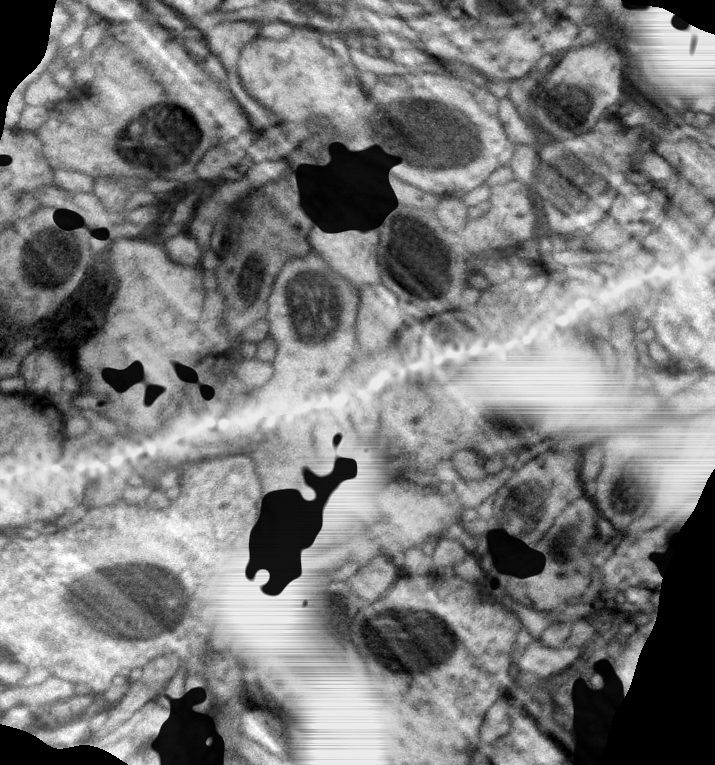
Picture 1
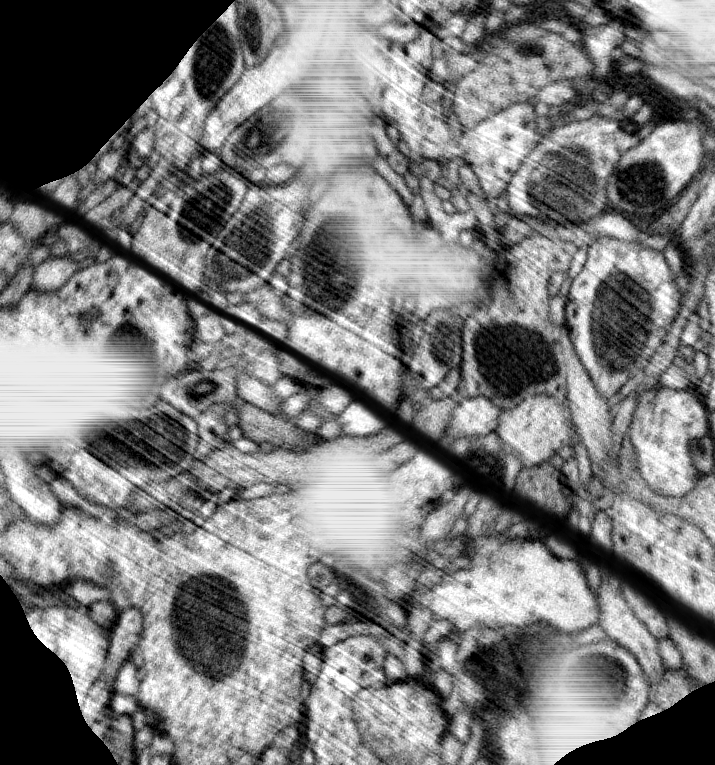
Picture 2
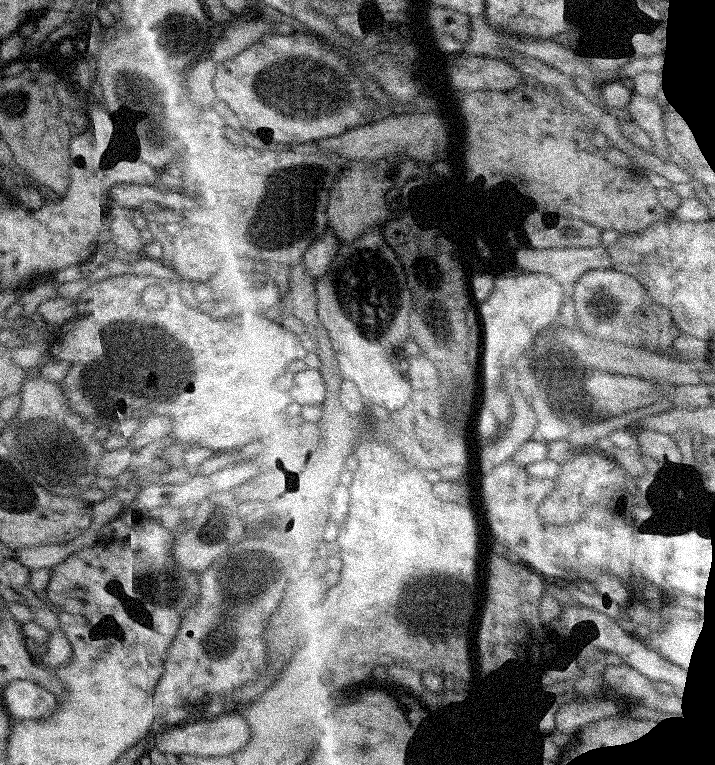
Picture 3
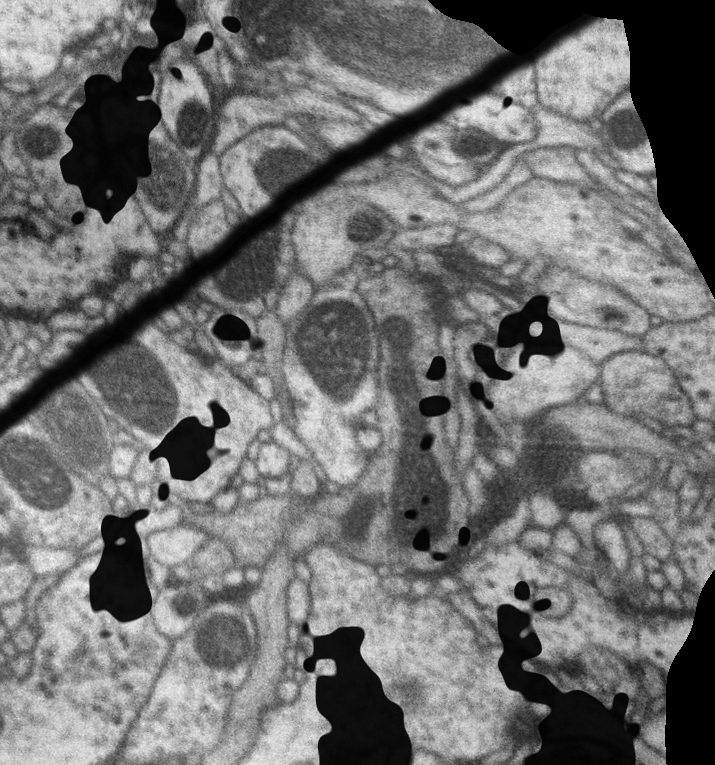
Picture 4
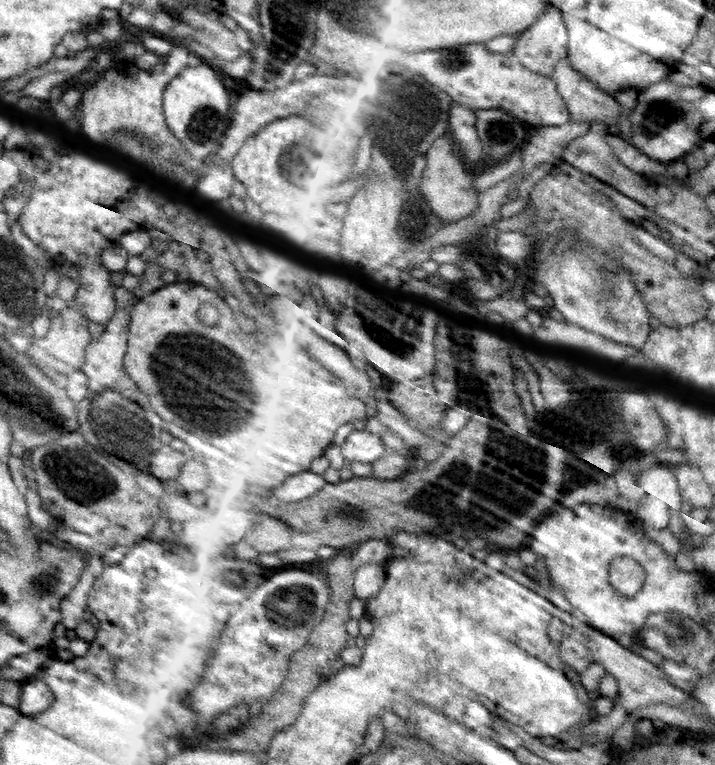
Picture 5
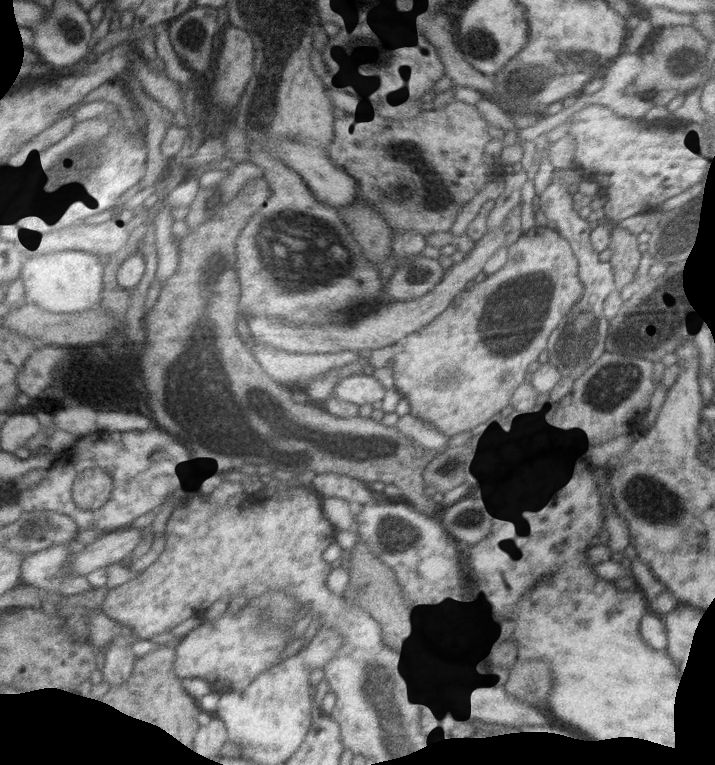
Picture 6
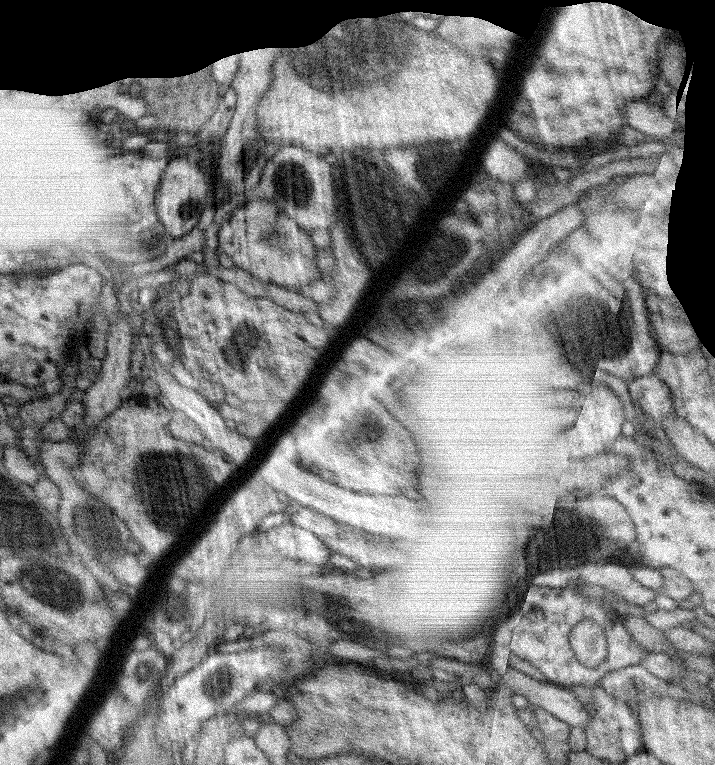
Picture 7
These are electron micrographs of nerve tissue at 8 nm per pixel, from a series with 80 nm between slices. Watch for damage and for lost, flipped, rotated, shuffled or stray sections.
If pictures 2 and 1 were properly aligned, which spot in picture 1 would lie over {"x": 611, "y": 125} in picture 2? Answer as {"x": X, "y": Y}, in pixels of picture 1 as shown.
{"x": 626, "y": 135}

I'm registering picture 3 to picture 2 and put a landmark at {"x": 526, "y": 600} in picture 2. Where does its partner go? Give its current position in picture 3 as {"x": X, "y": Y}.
{"x": 511, "y": 337}

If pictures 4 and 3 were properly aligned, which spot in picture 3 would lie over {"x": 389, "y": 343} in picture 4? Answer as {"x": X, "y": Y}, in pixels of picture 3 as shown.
{"x": 416, "y": 284}

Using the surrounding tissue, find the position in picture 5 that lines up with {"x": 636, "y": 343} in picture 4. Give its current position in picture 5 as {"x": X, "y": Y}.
{"x": 637, "y": 352}

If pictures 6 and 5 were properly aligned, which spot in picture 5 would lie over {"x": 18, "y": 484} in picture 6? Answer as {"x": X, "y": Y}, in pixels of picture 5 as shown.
{"x": 697, "y": 578}

